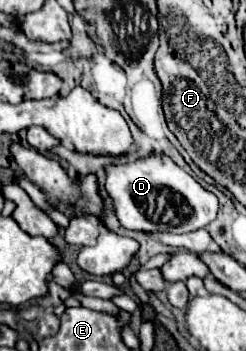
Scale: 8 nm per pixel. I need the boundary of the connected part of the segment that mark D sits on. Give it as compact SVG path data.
M145 157L145 159L137 159L133 163L125 163L125 165L109 165L107 167L107 181L105 181L105 189L109 193L111 199L115 199L115 209L117 209L117 217L121 221L123 227L133 229L133 231L143 231L143 233L163 233L163 231L171 231L171 233L189 233L189 231L197 231L207 227L219 209L217 197L203 189L187 171L183 171L181 167L177 167L169 157Z

